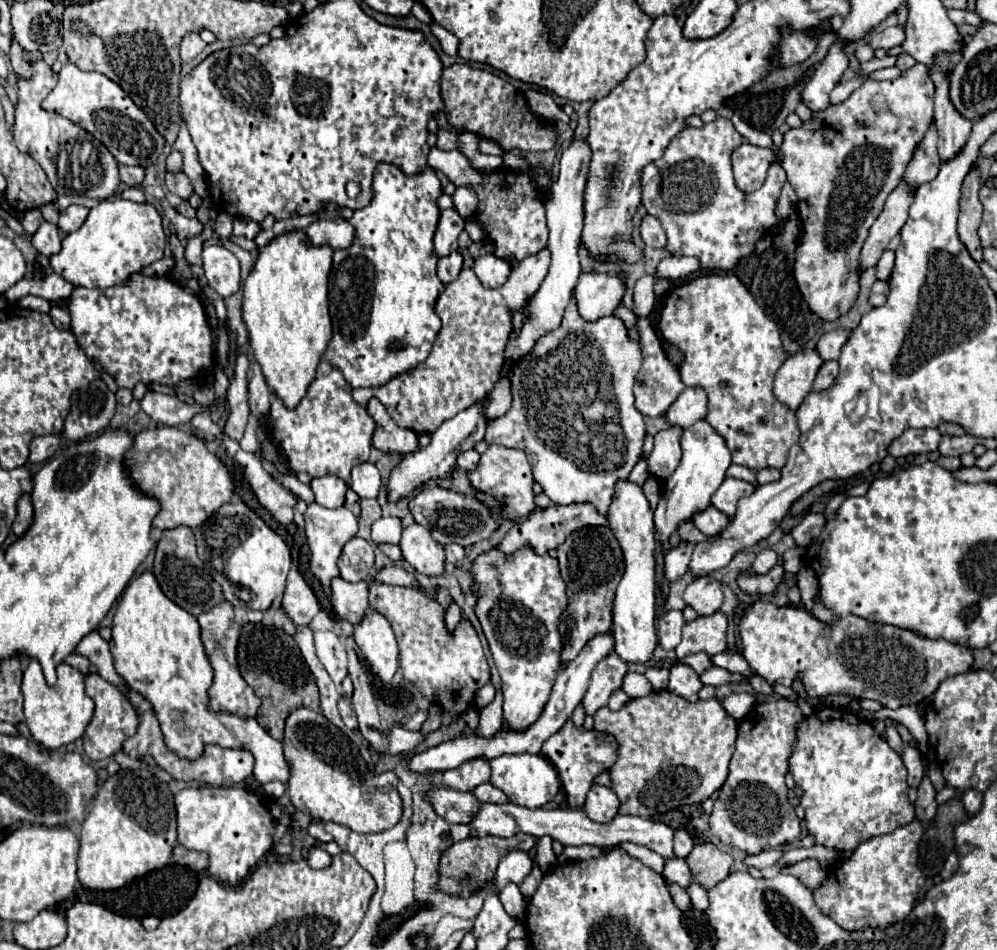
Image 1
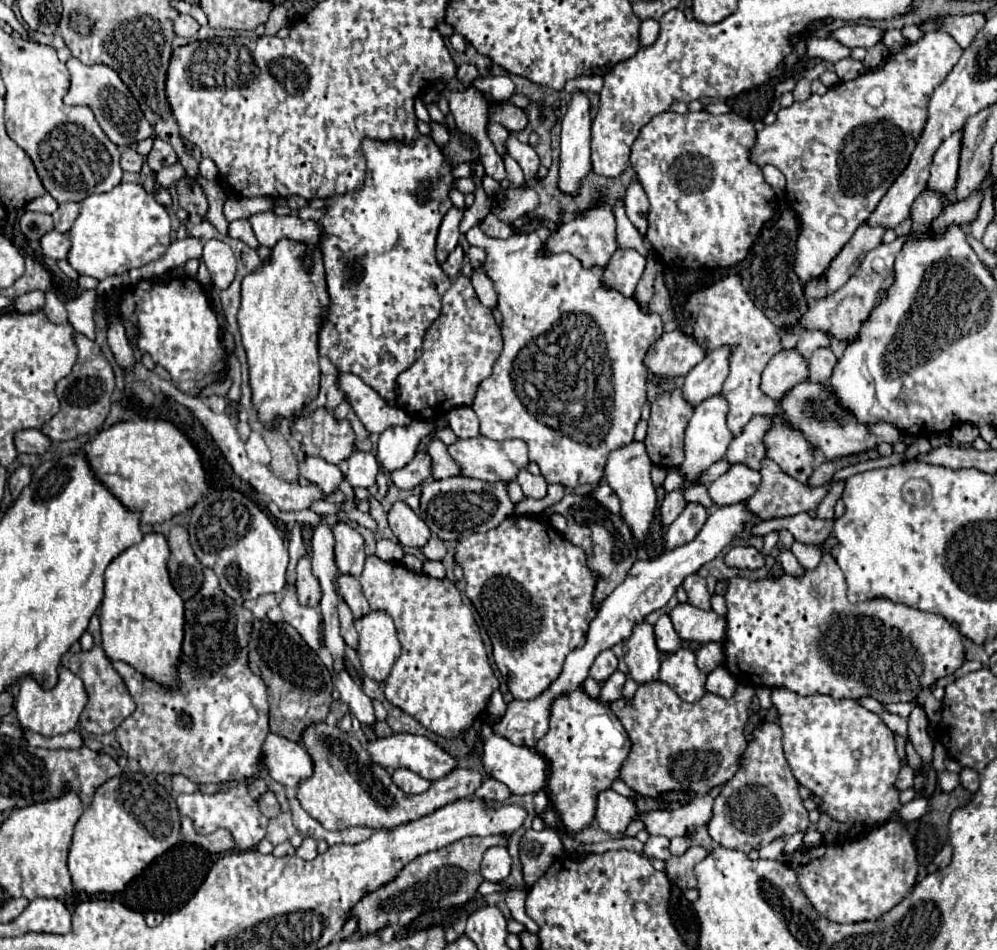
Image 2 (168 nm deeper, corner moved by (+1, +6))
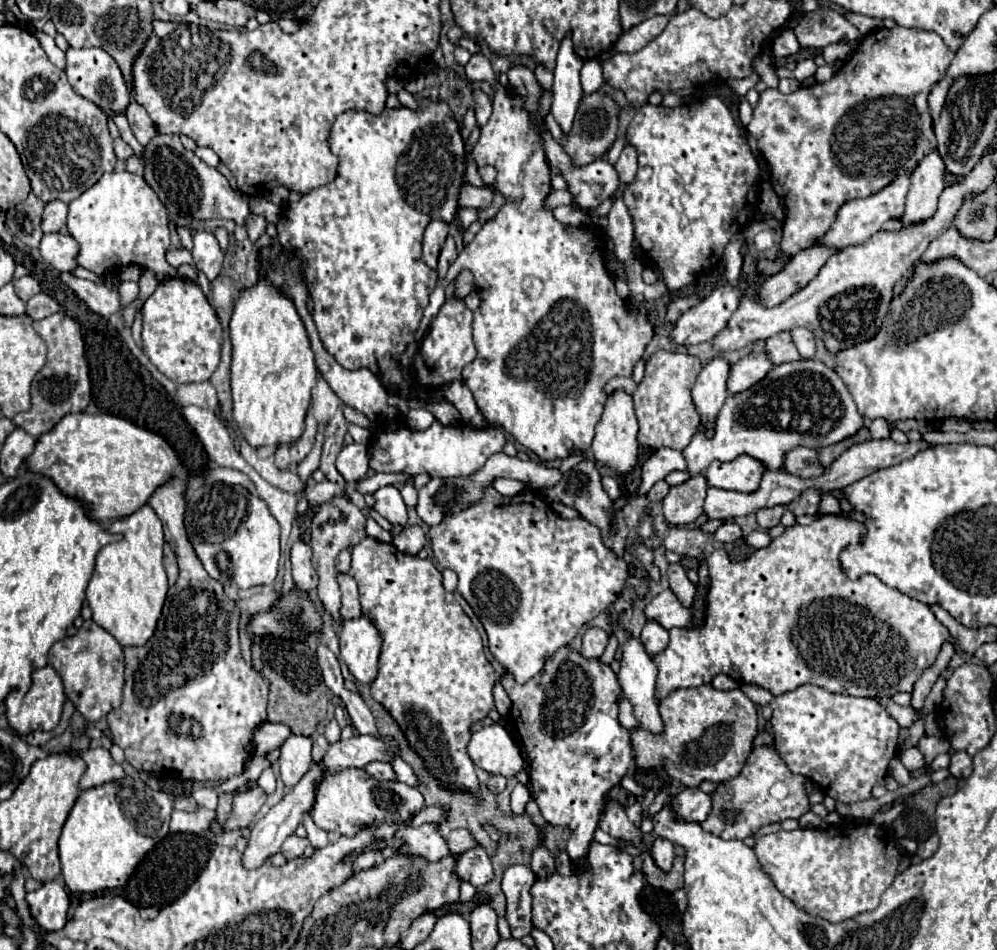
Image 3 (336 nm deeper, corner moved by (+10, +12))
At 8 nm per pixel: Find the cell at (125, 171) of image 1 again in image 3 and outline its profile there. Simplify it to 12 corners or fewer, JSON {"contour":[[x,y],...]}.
{"contour":[[122,138],[114,140],[114,154],[118,160],[128,160],[132,148]]}

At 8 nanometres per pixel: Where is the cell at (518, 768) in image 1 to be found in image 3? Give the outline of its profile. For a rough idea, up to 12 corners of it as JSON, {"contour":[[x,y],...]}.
{"contour":[[500,724],[472,734],[468,754],[488,774],[524,770],[520,748]]}

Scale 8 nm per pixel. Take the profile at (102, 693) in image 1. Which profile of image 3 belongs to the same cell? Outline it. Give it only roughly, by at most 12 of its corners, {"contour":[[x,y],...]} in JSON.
{"contour":[[88,620],[48,662],[88,722],[122,704],[122,646]]}

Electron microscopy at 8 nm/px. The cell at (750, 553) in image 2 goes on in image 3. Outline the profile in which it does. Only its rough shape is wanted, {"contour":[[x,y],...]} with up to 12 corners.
{"contour":[[728,522],[714,532],[714,540],[732,544],[742,540],[736,522]]}

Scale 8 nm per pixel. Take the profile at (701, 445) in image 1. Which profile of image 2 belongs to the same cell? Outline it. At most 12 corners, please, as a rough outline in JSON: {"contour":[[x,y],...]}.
{"contour":[[705,398],[685,432],[689,482],[721,460],[731,442],[729,402]]}

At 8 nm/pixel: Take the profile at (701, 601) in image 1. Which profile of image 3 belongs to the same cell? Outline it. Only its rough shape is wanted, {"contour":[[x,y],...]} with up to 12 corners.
{"contour":[[670,564],[668,582],[684,606],[694,604],[696,588],[680,564]]}

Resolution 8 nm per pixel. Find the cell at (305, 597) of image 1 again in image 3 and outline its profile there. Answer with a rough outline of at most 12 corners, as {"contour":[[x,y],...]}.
{"contour":[[292,546],[292,578],[298,590],[318,586],[312,548]]}

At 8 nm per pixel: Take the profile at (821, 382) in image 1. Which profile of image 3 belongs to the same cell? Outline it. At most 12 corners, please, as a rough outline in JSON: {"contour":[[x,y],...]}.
{"contour":[[806,328],[790,330],[800,356],[816,354],[814,334]]}

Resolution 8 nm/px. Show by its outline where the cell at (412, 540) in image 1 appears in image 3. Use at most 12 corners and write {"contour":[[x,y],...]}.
{"contour":[[394,486],[374,492],[374,510],[390,524],[406,526],[406,504]]}

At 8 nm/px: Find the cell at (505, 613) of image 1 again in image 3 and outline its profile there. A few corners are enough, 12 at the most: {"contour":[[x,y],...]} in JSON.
{"contour":[[540,490],[428,532],[518,684],[616,600],[626,560]]}

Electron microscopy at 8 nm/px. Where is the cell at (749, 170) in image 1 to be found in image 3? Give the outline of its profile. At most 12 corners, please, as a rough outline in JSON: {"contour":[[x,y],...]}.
{"contour":[[936,32],[864,36],[826,82],[764,90],[746,130],[782,254],[936,148]]}

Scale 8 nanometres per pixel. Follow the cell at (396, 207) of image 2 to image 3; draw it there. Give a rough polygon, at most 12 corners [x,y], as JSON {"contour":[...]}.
{"contour":[[448,104],[332,126],[336,180],[284,208],[344,368],[408,398],[400,358],[458,216]]}

